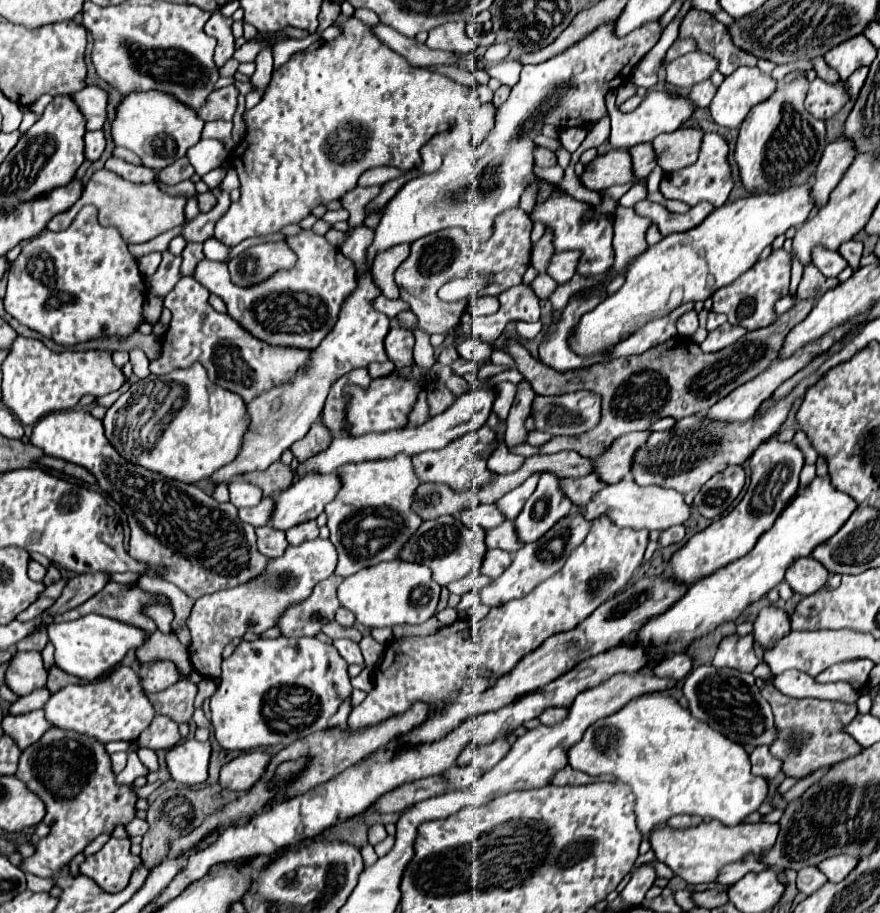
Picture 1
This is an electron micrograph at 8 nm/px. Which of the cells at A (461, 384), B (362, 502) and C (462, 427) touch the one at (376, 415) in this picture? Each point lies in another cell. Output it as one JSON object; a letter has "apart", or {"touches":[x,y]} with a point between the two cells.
{"A":"apart","B":"apart","C":{"touches":[376,431]}}

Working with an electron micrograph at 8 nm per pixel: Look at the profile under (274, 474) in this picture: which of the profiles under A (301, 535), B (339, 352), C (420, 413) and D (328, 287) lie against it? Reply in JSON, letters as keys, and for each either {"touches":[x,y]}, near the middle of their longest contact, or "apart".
{"A":"apart","B":{"touches":[259,470]},"C":"apart","D":"apart"}

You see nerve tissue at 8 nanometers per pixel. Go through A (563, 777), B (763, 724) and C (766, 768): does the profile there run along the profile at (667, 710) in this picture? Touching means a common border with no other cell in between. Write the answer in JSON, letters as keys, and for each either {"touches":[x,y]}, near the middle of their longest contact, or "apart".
{"A":{"touches":[590,775]},"B":{"touches":[715,729]},"C":{"touches":[751,769]}}

